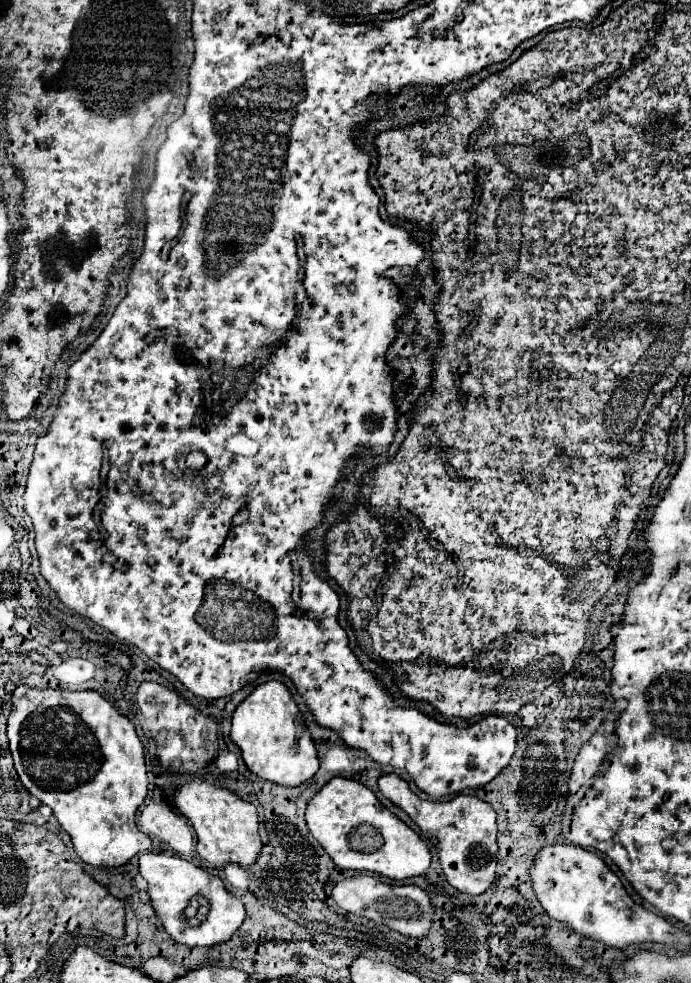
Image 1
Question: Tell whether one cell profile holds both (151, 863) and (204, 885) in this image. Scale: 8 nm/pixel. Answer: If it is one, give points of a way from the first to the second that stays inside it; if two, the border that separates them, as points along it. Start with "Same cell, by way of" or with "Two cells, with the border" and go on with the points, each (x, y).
Same cell, by way of (167, 881)

